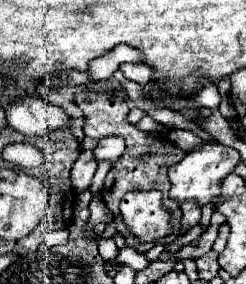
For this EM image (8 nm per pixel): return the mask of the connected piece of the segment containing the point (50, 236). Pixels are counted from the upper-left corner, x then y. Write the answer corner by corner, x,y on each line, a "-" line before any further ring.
59,229
46,232
43,243
48,249
54,245
64,245
68,241
68,229

